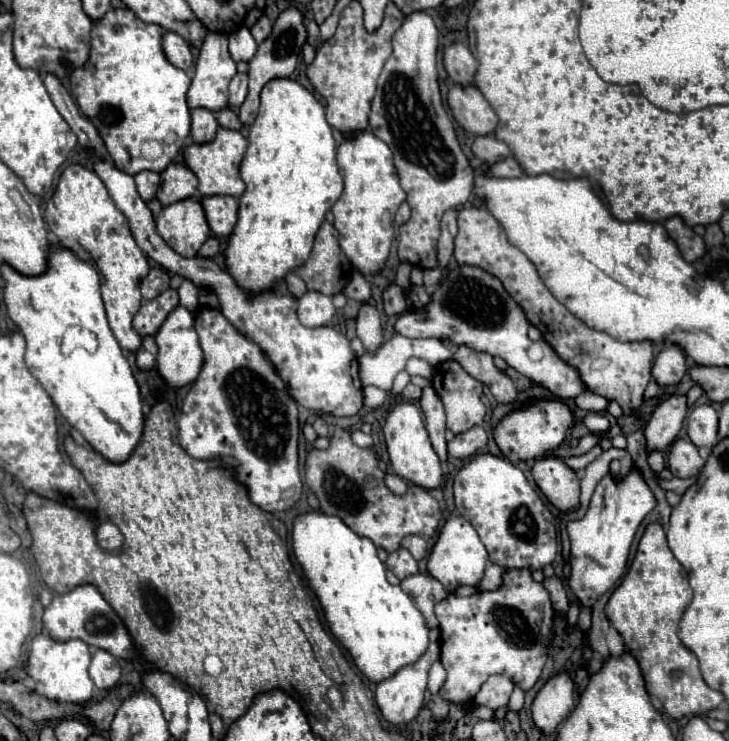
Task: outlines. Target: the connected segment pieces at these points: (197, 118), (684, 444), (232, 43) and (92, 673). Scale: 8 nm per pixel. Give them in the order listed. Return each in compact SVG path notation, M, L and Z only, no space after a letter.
M203 107L191 109L191 139L195 143L207 143L215 137L219 129L219 123L215 119L215 113Z
M677 439L669 451L669 469L675 477L687 479L701 473L705 461L699 457L697 447L687 439Z
M239 27L229 35L229 53L233 61L249 61L257 53L257 43L247 27Z
M97 649L91 665L89 665L89 677L93 679L93 683L99 689L111 689L117 685L119 677L121 677L121 667L119 667L119 659L113 657L109 651Z

